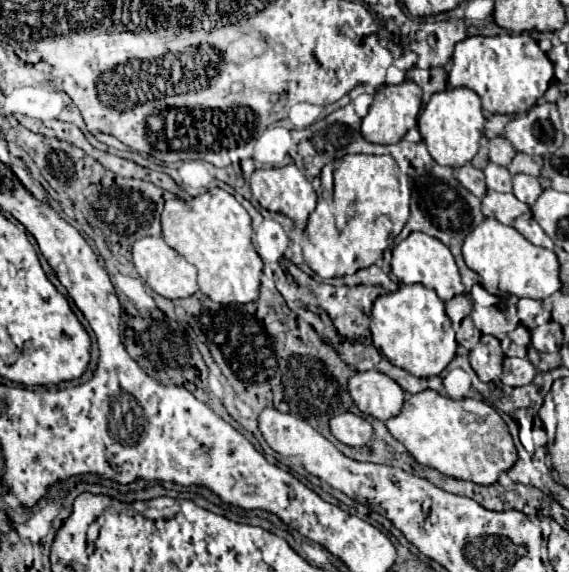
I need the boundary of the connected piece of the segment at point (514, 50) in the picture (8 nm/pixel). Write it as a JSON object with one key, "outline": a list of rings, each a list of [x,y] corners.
{"outline":[[[502,34],[494,38],[468,36],[456,44],[452,70],[448,72],[448,84],[474,90],[482,100],[482,108],[490,114],[528,112],[544,96],[552,78],[552,62],[530,34]]]}

